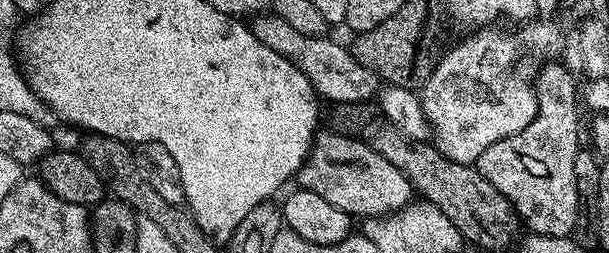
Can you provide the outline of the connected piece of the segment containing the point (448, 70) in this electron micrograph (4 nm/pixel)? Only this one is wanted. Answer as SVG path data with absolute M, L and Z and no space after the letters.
M540 19L522 22L514 26L517 27L514 31L478 30L470 34L473 35L470 39L463 40L450 51L448 48L440 56L420 96L432 138L437 138L435 146L442 155L456 163L476 164L478 157L488 147L495 145L495 141L506 139L531 125L537 112L537 75L546 62L556 60L561 51L560 29L555 24Z

